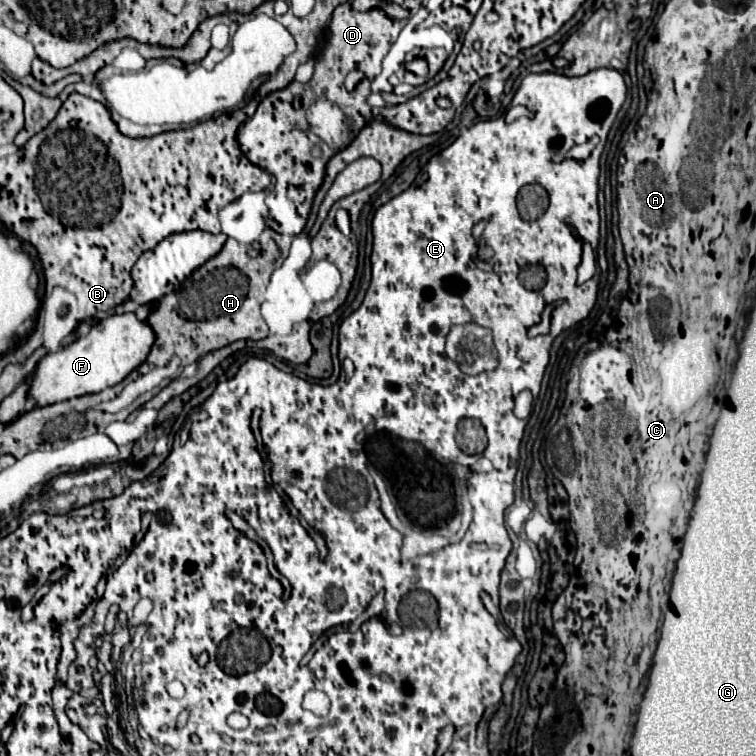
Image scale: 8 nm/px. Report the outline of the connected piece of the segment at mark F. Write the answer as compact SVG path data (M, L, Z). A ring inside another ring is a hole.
M135 313L109 315L107 319L101 319L99 323L95 323L83 339L77 339L75 343L67 345L57 355L47 353L39 361L29 381L31 383L29 397L35 399L39 407L43 407L71 397L97 393L105 387L117 385L147 359L155 339L157 337L153 329L149 329L149 323L139 321Z

